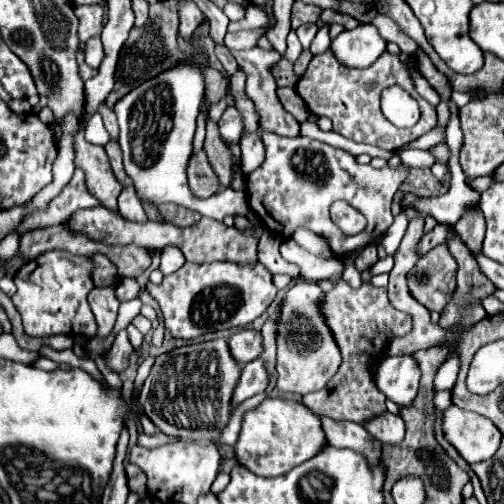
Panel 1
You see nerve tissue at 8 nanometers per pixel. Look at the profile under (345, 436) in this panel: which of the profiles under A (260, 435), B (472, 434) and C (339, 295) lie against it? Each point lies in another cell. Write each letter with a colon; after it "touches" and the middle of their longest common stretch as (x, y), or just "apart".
A: touches (322, 429)
B: apart
C: touches (339, 419)

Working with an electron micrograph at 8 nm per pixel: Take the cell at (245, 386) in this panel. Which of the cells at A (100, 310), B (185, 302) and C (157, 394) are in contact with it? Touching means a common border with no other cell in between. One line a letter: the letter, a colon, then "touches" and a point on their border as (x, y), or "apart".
A: apart
B: apart
C: touches (234, 389)

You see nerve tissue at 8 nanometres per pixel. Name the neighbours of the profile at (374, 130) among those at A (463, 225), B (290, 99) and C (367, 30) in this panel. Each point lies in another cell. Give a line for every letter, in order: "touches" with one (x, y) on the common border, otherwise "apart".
A: apart
B: touches (301, 100)
C: touches (353, 68)

